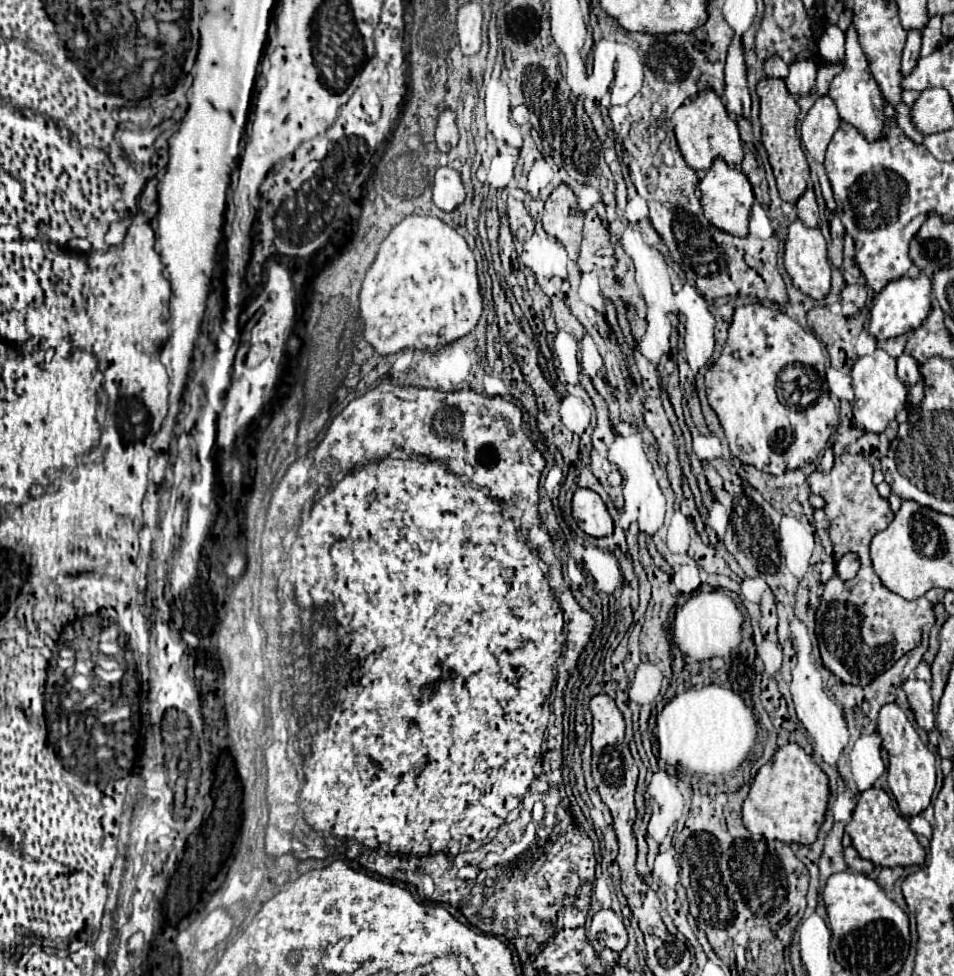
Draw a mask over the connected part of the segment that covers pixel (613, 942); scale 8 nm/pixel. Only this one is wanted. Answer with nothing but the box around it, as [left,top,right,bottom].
[590,909,628,951]

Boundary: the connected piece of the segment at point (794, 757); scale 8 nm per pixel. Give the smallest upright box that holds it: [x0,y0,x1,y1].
[742,743,828,845]

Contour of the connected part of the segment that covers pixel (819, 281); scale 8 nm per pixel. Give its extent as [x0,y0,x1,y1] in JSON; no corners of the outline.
[784,221,830,301]

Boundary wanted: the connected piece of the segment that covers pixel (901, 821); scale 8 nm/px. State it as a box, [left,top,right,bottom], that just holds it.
[846,787,926,867]

